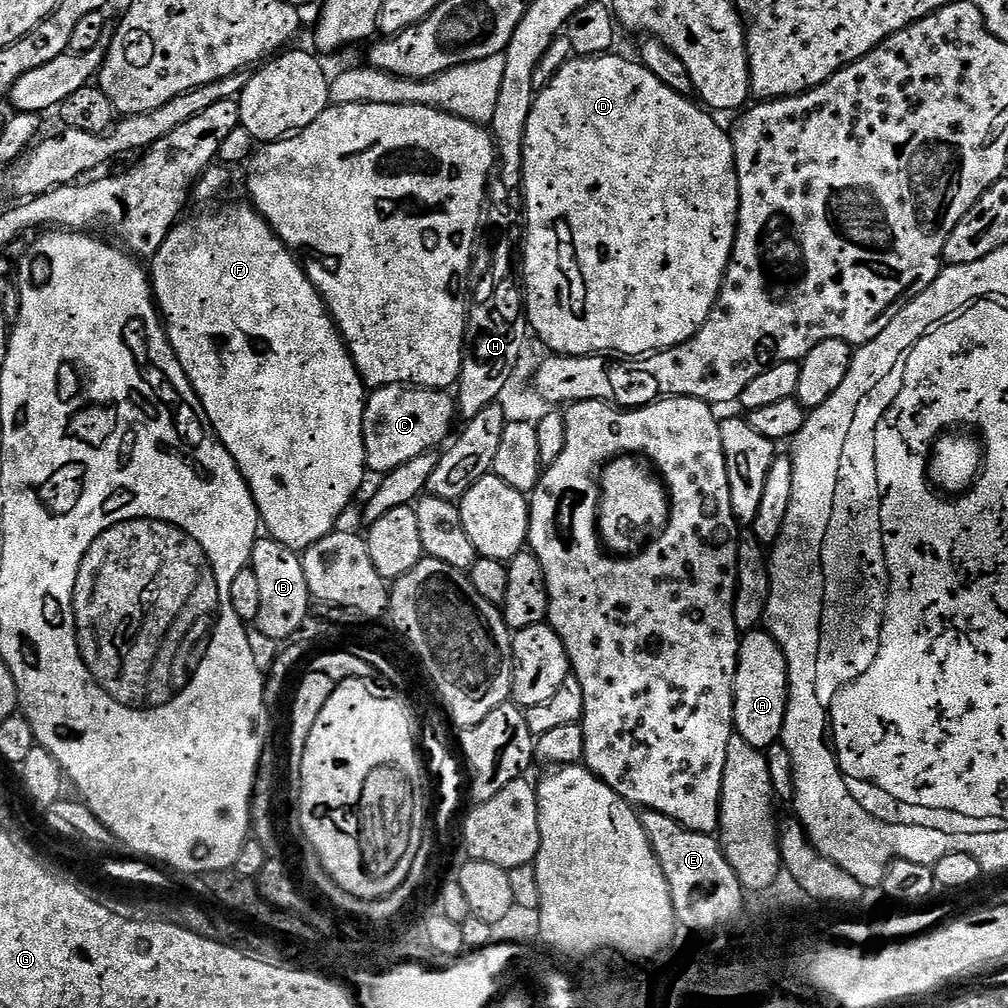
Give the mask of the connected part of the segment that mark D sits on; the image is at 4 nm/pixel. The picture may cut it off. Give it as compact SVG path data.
M616 55L569 60L566 66L562 66L562 70L558 70L558 74L554 74L550 86L537 92L530 118L526 122L522 189L524 214L526 225L528 224L528 233L524 236L524 256L522 255L526 315L534 336L549 348L549 353L558 356L615 354L620 358L643 358L653 352L665 352L668 348L685 344L702 330L702 326L710 318L728 264L732 260L732 247L736 241L736 224L740 220L740 191L729 129L724 129L716 121L719 119L711 111L701 107L695 99L670 90L666 82L654 78L654 74L646 70L644 64Z

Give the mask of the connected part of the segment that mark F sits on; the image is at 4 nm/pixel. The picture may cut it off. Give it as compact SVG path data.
M251 203L228 204L217 212L208 212L205 216L196 216L193 220L184 218L170 230L166 242L150 260L150 279L154 299L166 321L168 341L172 343L178 362L182 362L182 370L186 370L186 378L190 378L190 386L198 394L202 406L206 410L206 418L210 418L212 429L226 446L230 458L238 466L242 478L248 484L250 494L256 503L263 531L273 540L282 542L282 546L290 546L298 553L314 546L331 532L337 531L340 515L352 504L356 491L364 484L366 473L366 450L364 449L364 405L366 403L366 385L360 377L356 363L336 328L336 324L328 314L320 291L312 285L305 265L300 264L291 248L278 239L276 231L260 217Z

